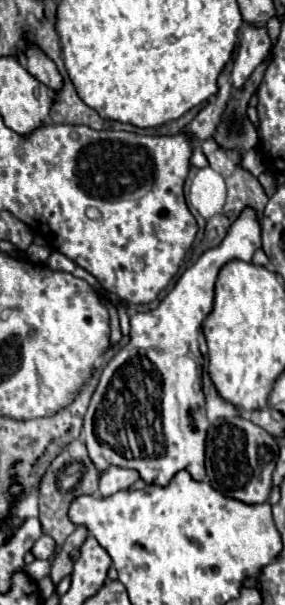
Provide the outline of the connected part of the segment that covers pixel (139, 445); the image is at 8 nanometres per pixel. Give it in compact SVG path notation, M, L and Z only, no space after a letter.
M246 207L230 225L224 241L208 249L186 269L154 311L130 317L130 343L104 367L80 435L90 461L100 473L108 465L136 469L146 485L166 485L180 469L188 469L198 481L204 479L208 419L202 393L204 357L198 347L198 331L212 311L218 271L234 259L250 261L258 247L260 221L256 211Z

